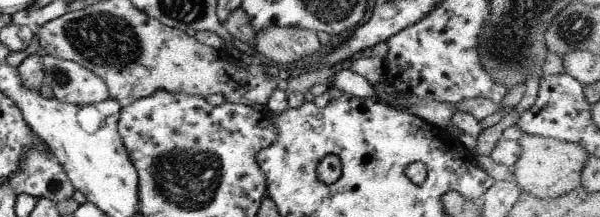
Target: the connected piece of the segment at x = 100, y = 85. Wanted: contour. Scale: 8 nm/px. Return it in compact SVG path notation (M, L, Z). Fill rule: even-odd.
M42 54L43 85L58 102L88 106L108 99L106 85L80 64Z

